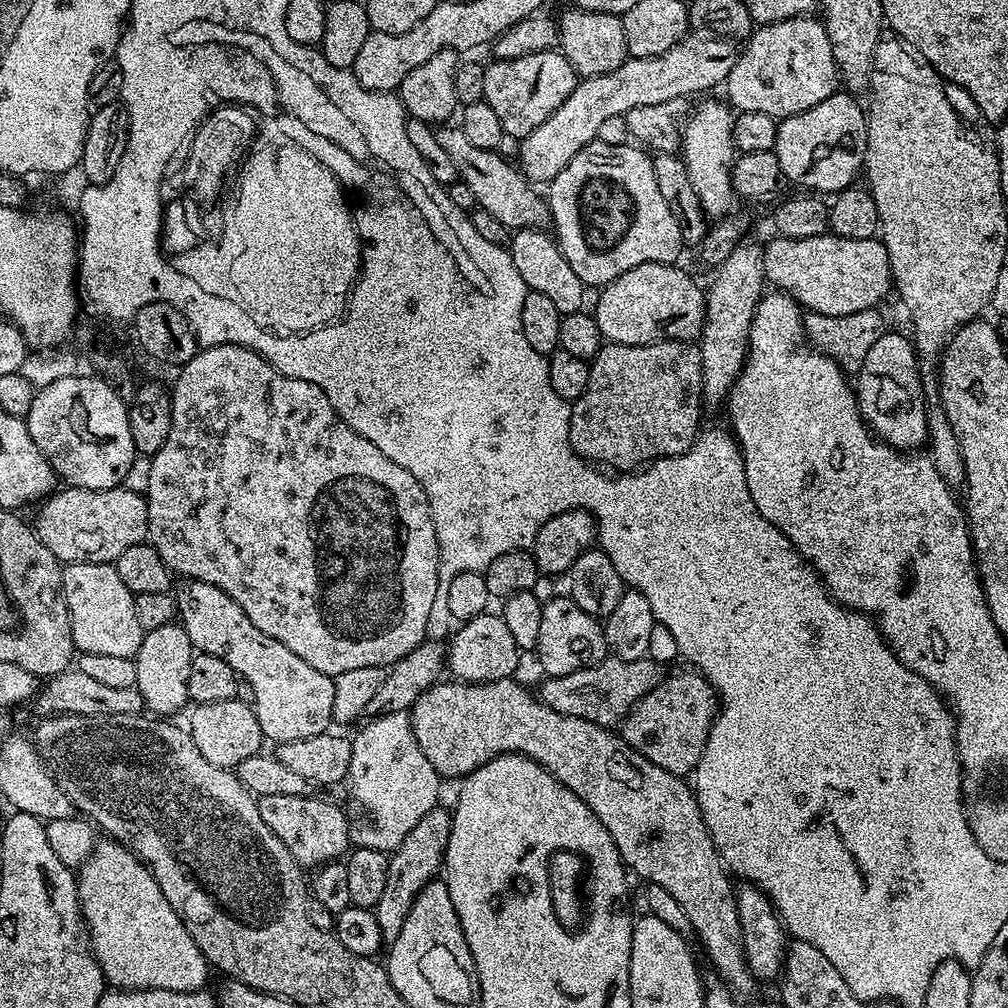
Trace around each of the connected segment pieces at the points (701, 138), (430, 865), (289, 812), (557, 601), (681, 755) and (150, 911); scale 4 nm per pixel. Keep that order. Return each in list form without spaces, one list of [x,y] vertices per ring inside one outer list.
[[[708,100],[705,104],[695,105],[689,119],[684,121],[684,139],[682,141],[682,159],[694,182],[694,194],[698,194],[700,205],[712,218],[729,215],[738,203],[736,189],[732,187],[732,169],[736,146],[732,143],[732,121],[734,112],[727,103],[719,104]]]
[[[437,806],[430,809],[425,817],[418,822],[396,851],[391,853],[386,874],[386,890],[382,890],[382,898],[378,898],[375,906],[380,933],[385,941],[398,938],[398,930],[402,930],[402,922],[406,922],[406,914],[410,914],[416,895],[429,884],[431,880],[441,875],[444,867],[444,851],[450,838],[452,817],[449,809]]]
[[[281,794],[261,796],[258,803],[262,822],[282,838],[282,846],[294,854],[301,868],[315,870],[322,864],[339,861],[349,851],[348,816],[334,801],[323,800],[316,794],[298,797]]]
[[[567,595],[545,599],[542,610],[542,627],[538,629],[538,642],[534,649],[540,655],[540,664],[548,676],[574,674],[574,670],[595,666],[609,655],[604,640],[604,625],[586,610],[582,610]]]
[[[695,670],[687,671],[669,680],[661,679],[658,687],[641,698],[618,728],[619,735],[631,748],[675,776],[684,776],[695,769],[718,711],[718,693],[711,682]]]
[[[111,838],[97,843],[88,861],[78,869],[76,894],[80,900],[80,915],[86,925],[86,936],[92,939],[90,951],[102,970],[105,981],[113,989],[143,992],[157,988],[167,992],[198,992],[205,987],[210,965],[198,950],[194,938],[181,922],[180,915],[166,902],[158,882],[145,864],[133,852]]]

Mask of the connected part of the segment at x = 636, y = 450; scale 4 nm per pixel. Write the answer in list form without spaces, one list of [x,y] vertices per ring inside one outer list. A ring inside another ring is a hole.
[[[660,340],[656,344],[635,344],[634,346],[605,343],[601,347],[600,353],[590,361],[590,382],[586,382],[586,390],[580,395],[579,400],[572,404],[572,425],[570,426],[572,449],[585,462],[599,462],[601,465],[613,464],[616,467],[613,469],[616,470],[636,470],[662,456],[680,456],[684,452],[690,451],[702,431],[700,391],[703,381],[702,358],[700,357],[700,349],[695,343],[687,340]]]

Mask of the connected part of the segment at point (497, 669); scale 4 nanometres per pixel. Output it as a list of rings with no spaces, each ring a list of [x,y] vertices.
[[[491,611],[483,612],[463,621],[452,636],[452,645],[446,648],[446,668],[453,672],[457,681],[466,684],[483,684],[486,680],[507,680],[515,677],[516,667],[520,664],[522,650],[514,642],[503,615],[492,616]]]

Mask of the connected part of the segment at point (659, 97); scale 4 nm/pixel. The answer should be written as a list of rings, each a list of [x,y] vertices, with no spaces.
[[[689,34],[670,46],[666,54],[654,58],[634,56],[606,74],[583,77],[570,98],[566,98],[566,102],[562,102],[562,106],[558,106],[558,110],[538,126],[538,130],[530,130],[530,134],[522,137],[518,153],[520,171],[533,185],[547,185],[568,165],[570,158],[578,154],[578,150],[596,140],[603,120],[624,116],[634,110],[634,106],[654,106],[679,96],[693,98],[719,84],[721,87],[727,81],[737,55],[737,45],[723,36]]]

